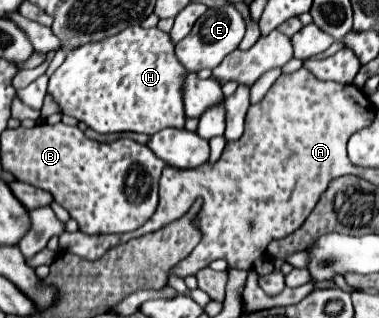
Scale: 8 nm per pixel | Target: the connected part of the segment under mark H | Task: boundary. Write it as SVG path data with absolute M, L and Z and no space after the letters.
M139 25L127 27L115 37L105 37L103 41L87 43L79 49L67 51L65 61L49 77L49 95L59 105L61 115L71 115L83 121L97 133L145 133L153 135L161 129L185 127L183 113L183 85L187 71L173 53L173 43L167 33L159 29L143 29Z

